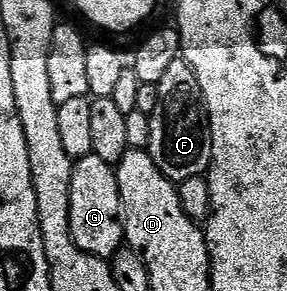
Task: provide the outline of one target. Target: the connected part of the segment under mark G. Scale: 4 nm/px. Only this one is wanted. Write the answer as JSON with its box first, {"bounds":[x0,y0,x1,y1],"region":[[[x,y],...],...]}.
{"bounds":[70,155,125,259],"region":[[[89,155],[77,160],[72,167],[72,182],[70,183],[70,231],[72,232],[72,244],[78,246],[83,253],[89,253],[95,257],[110,259],[125,244],[124,223],[120,207],[120,192],[118,191],[118,179],[115,168],[103,159]]]}

